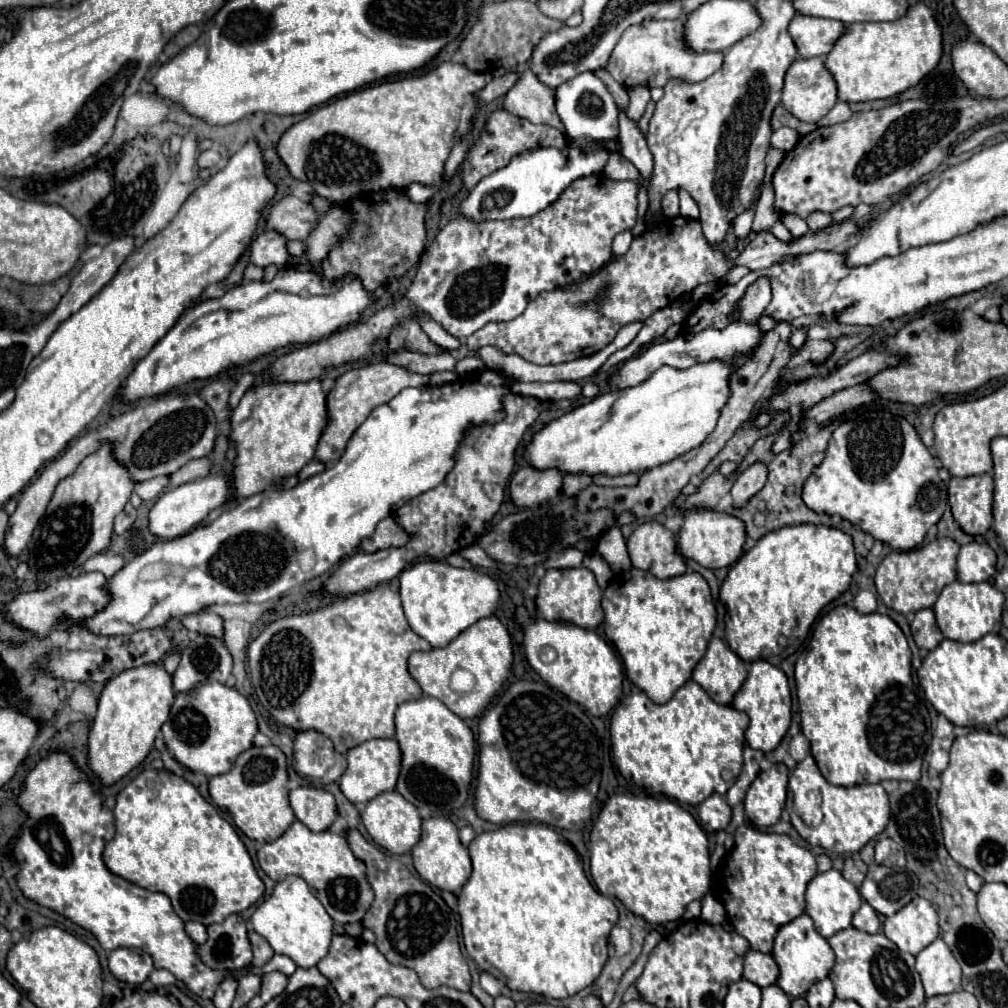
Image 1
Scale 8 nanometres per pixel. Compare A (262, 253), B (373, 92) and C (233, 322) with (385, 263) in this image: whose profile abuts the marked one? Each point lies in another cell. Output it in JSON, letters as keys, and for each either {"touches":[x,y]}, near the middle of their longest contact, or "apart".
{"A":"apart","B":{"touches":[373,191]},"C":{"touches":[354,278]}}

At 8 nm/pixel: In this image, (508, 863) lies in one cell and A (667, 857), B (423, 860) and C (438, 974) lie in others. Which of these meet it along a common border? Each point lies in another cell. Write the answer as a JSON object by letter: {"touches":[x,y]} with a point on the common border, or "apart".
{"A":{"touches":[595,887]},"B":{"touches":[471,869]},"C":{"touches":[460,940]}}

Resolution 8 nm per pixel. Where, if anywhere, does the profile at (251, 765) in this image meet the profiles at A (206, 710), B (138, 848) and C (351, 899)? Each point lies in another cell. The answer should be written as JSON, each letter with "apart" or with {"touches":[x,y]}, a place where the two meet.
{"A":{"touches":[232,765]},"B":{"touches":[214,805]},"C":{"touches":[279,836]}}

